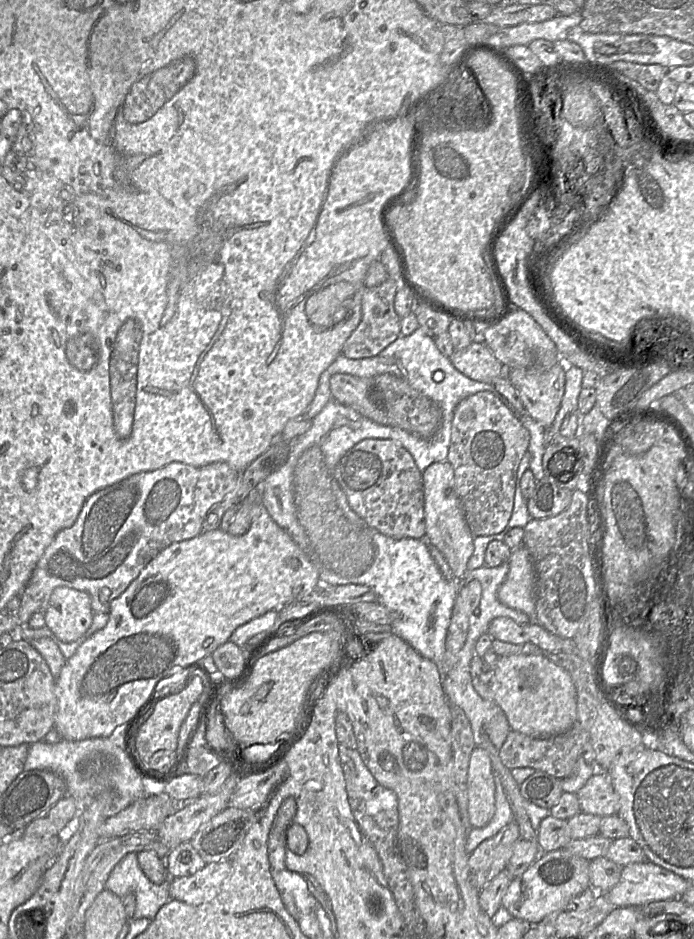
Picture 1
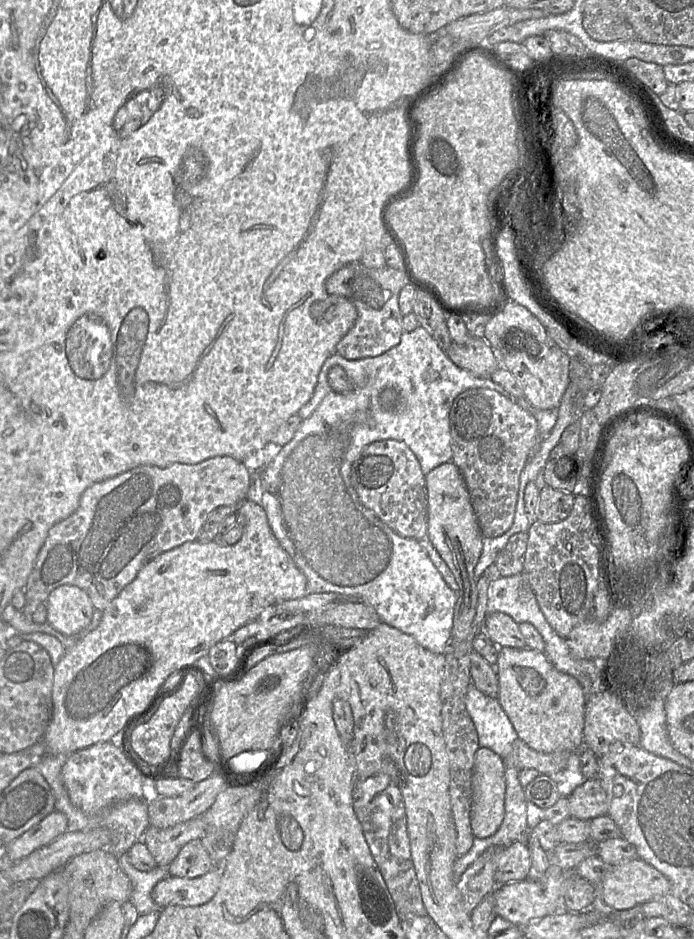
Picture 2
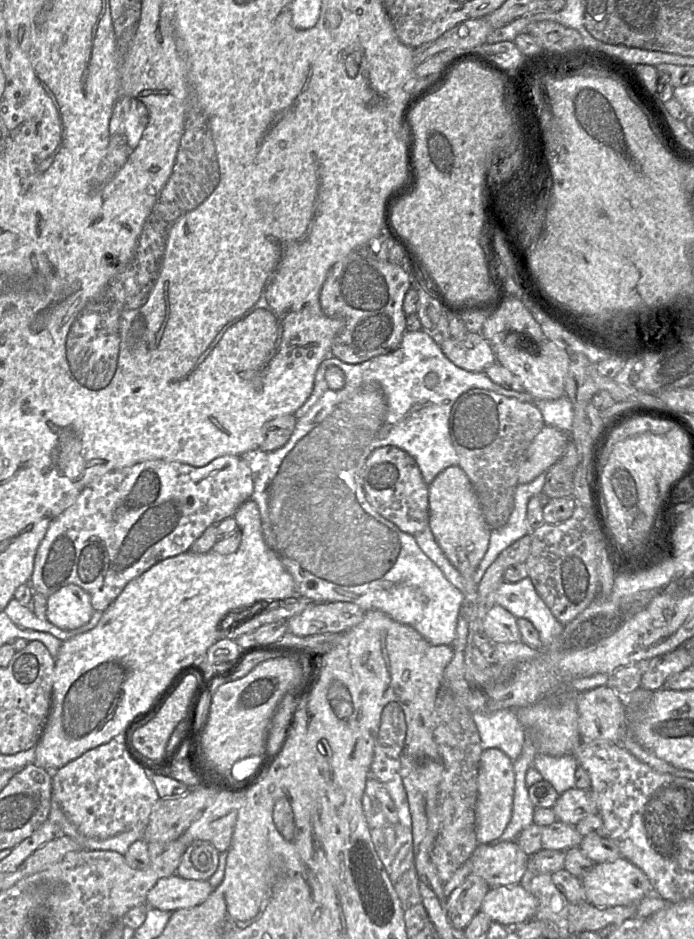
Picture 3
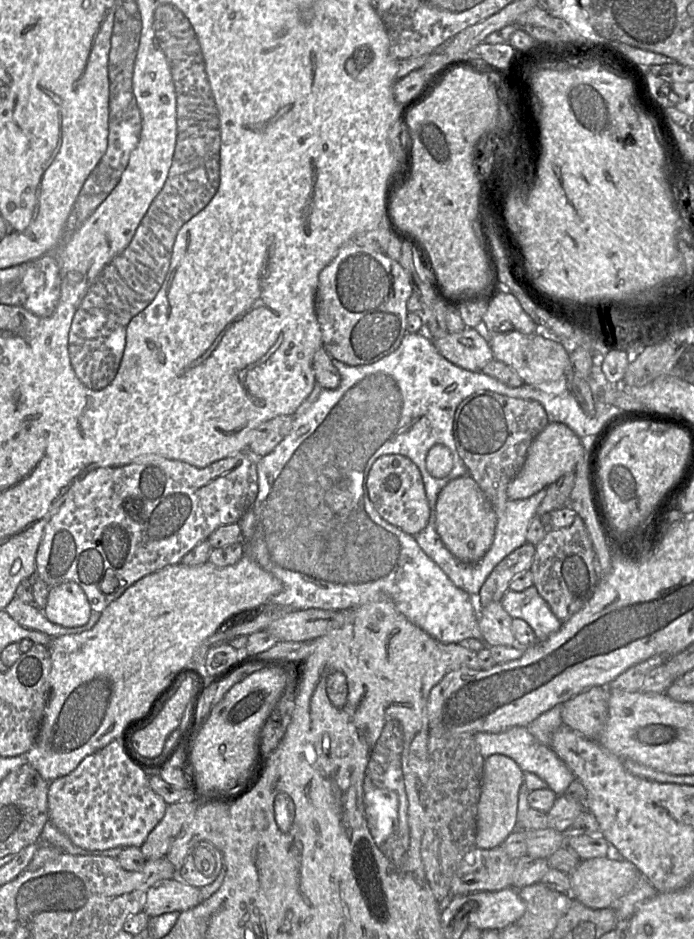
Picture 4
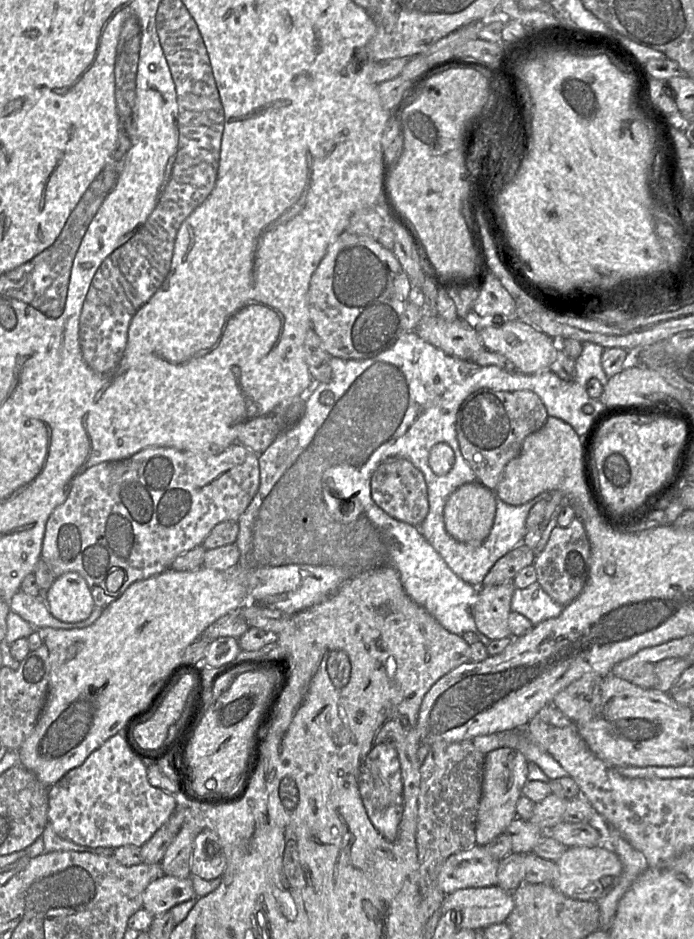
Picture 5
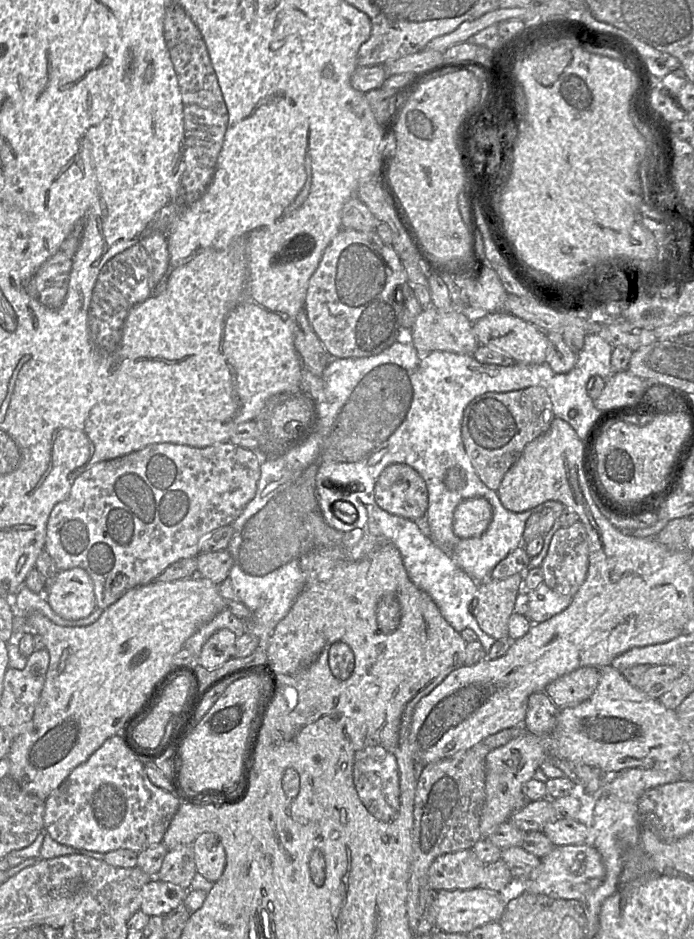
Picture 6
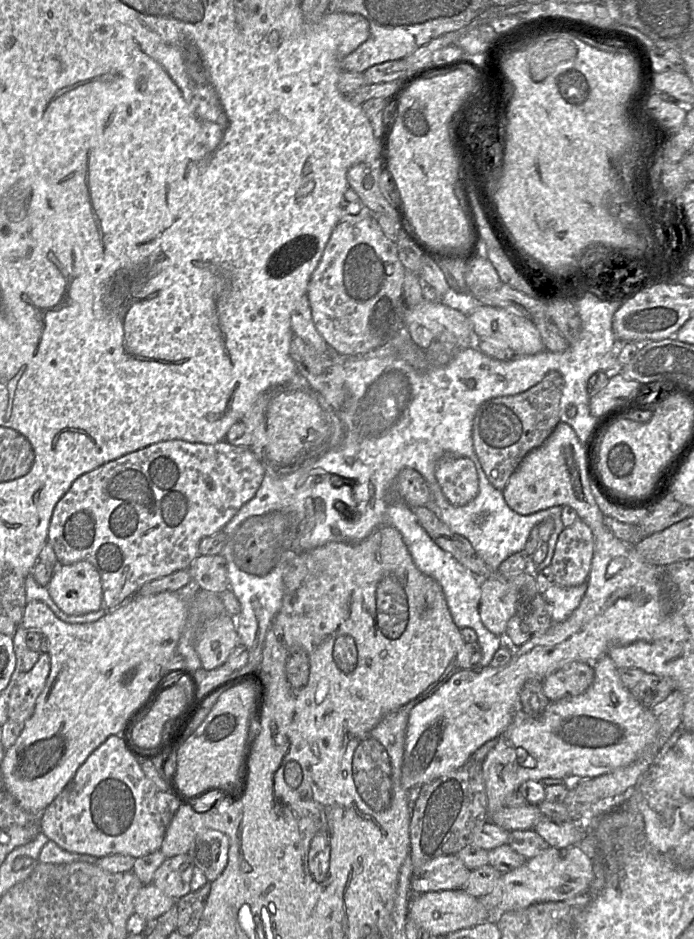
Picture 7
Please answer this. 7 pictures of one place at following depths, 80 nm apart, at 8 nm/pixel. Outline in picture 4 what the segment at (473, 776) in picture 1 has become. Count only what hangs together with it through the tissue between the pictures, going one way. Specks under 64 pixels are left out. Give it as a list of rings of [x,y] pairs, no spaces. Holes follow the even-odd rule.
[[[493,754],[485,758],[477,811],[477,847],[498,847],[516,830],[519,790],[523,781],[524,771],[512,758],[502,754]]]

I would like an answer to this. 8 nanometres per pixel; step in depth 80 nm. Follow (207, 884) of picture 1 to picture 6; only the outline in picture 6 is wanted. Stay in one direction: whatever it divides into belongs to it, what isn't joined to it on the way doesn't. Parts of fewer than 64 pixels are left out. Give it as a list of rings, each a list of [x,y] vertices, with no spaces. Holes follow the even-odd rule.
[[[152,877],[142,889],[139,911],[149,917],[165,916],[184,901],[188,891],[176,884]]]

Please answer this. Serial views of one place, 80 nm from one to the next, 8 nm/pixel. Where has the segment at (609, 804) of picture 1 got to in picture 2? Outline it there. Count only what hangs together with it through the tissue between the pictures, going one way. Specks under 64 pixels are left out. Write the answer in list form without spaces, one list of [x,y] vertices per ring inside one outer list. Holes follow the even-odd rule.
[[[599,778],[586,780],[569,796],[570,817],[581,820],[591,820],[607,815],[609,809],[608,797]]]

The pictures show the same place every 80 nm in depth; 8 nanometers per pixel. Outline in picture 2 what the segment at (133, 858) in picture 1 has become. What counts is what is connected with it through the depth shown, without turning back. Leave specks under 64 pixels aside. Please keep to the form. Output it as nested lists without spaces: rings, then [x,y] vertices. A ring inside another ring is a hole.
[[[128,852],[118,856],[119,865],[132,884],[130,901],[136,907],[139,915],[161,910],[153,900],[152,891],[155,885],[170,876],[168,867],[156,867],[151,871],[139,871],[133,867],[128,858]]]

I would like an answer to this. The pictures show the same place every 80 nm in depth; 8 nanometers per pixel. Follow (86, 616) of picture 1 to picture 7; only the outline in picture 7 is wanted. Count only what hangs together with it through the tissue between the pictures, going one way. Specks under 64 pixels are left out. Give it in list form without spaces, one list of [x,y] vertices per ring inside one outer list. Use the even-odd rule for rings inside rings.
[[[88,561],[58,565],[46,588],[67,615],[83,615],[103,607],[101,577]]]

